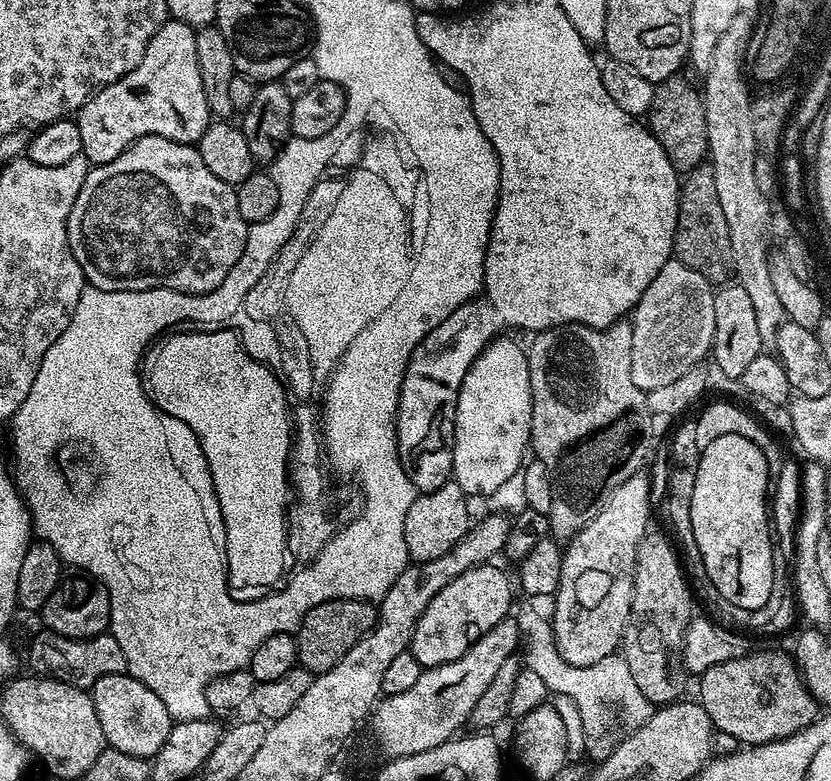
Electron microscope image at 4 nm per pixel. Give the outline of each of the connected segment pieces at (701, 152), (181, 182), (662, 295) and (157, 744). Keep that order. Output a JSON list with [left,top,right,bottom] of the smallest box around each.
[[646,75,710,174],[68,136,249,296],[630,259,716,393],[90,673,174,760]]

